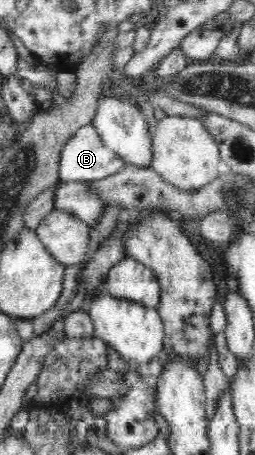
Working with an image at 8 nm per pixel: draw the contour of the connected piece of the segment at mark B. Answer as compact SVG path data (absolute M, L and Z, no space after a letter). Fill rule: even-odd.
M92 124L83 125L67 140L60 156L58 177L65 182L73 180L98 181L117 174L125 160L107 148Z

